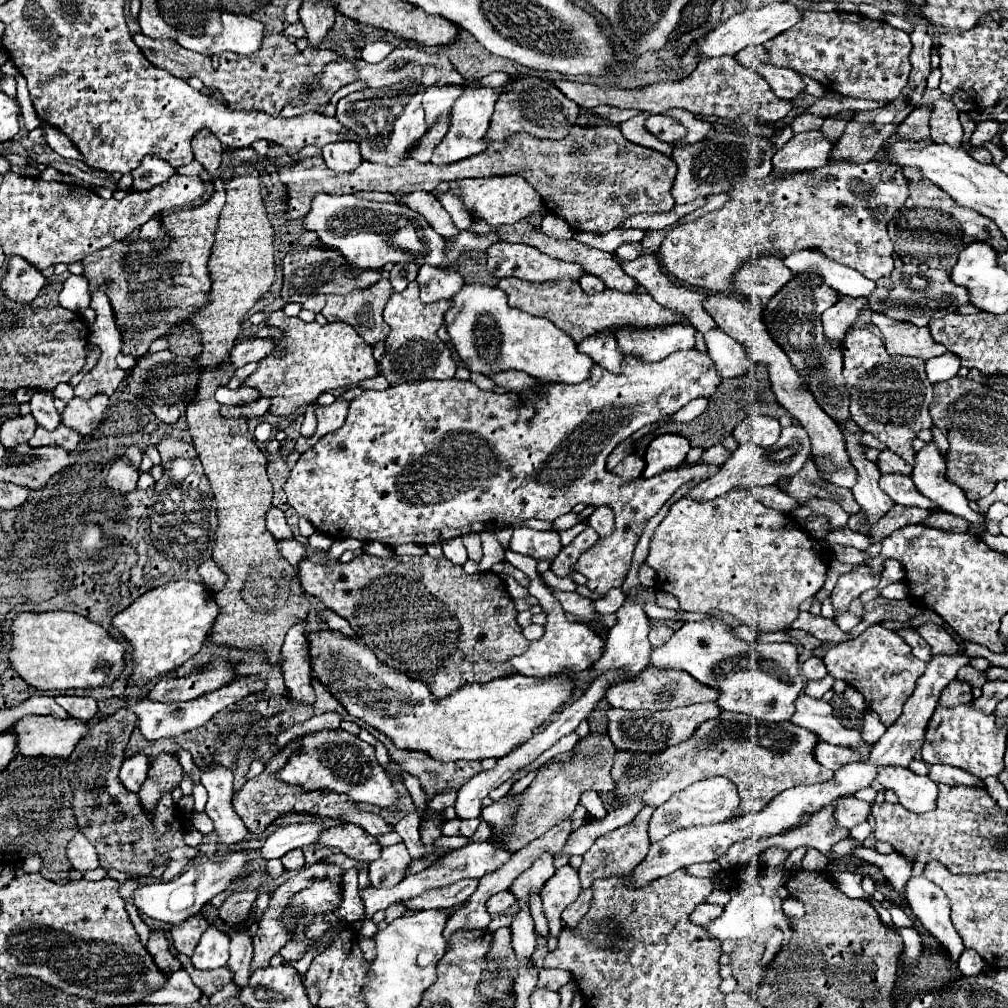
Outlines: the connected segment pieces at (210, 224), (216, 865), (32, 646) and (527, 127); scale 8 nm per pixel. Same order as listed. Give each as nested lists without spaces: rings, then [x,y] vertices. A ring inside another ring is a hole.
[[[202,129],[194,135],[192,149],[194,159],[210,173],[210,181],[214,183],[212,197],[198,207],[162,215],[160,225],[168,237],[164,243],[152,243],[148,239],[124,239],[82,259],[82,275],[88,279],[90,293],[106,283],[106,297],[110,299],[116,325],[122,331],[122,355],[146,355],[152,341],[174,335],[180,325],[190,325],[192,315],[210,303],[210,277],[206,261],[214,243],[216,221],[226,201],[224,183],[218,173],[224,147],[222,143],[218,143],[218,137],[214,137],[210,129]],[[152,259],[160,259],[158,267],[162,267],[162,263],[166,263],[168,267],[168,261],[172,259],[172,263],[176,261],[182,265],[182,271],[174,275],[152,273]]]
[[[236,851],[236,853],[226,853],[222,861],[206,861],[206,863],[198,863],[198,865],[190,865],[182,875],[174,877],[172,881],[156,881],[156,883],[148,883],[136,889],[134,893],[134,905],[150,919],[168,923],[168,925],[180,925],[186,919],[190,919],[192,915],[200,913],[200,909],[212,901],[212,897],[216,897],[220,891],[224,891],[234,877],[242,875],[240,871],[244,871],[250,863],[254,853],[248,851]]]
[[[48,611],[48,613],[20,613],[12,625],[10,663],[16,673],[32,687],[42,691],[64,689],[92,689],[110,687],[124,671],[126,645],[116,641],[102,625],[88,617]]]
[[[522,75],[514,91],[502,93],[496,101],[496,111],[492,115],[488,139],[490,141],[504,141],[512,133],[528,133],[536,139],[564,139],[570,133],[570,127],[576,125],[580,107],[566,99],[554,85],[544,83],[540,77]]]

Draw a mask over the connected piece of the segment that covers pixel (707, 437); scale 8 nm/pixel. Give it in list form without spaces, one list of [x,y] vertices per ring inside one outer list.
[[[756,365],[754,371],[750,375],[744,375],[744,377],[734,377],[734,379],[724,379],[720,385],[718,385],[718,391],[712,395],[712,399],[708,401],[708,407],[706,411],[690,421],[690,423],[670,423],[662,429],[658,429],[652,437],[648,439],[642,439],[640,445],[638,445],[638,455],[644,455],[648,443],[660,435],[660,433],[680,433],[684,437],[690,439],[692,447],[700,447],[700,449],[708,449],[712,445],[718,445],[724,441],[724,435],[730,433],[734,429],[734,425],[742,419],[746,419],[748,415],[752,413],[762,413],[762,415],[768,415],[768,417],[774,417],[778,419],[778,401],[776,401],[776,395],[772,393],[770,389],[770,381],[768,381],[768,369],[764,365]]]

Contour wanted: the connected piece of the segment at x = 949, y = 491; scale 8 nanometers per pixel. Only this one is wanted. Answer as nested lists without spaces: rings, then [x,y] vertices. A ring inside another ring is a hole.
[[[934,441],[924,443],[924,447],[916,453],[912,481],[916,483],[918,491],[932,499],[942,511],[960,515],[974,525],[984,523],[984,517],[968,507],[964,491],[946,479],[946,461]]]

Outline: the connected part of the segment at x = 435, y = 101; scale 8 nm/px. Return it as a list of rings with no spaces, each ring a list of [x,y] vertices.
[[[430,87],[424,95],[424,109],[428,127],[436,123],[440,115],[448,115],[452,111],[454,101],[462,95],[462,87]]]

